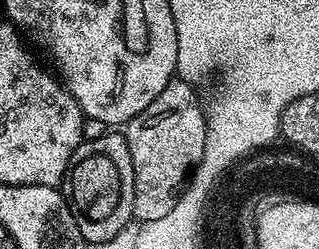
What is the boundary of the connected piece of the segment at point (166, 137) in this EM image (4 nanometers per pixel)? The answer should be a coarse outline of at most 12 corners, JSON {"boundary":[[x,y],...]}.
{"boundary":[[175,78],[124,125],[133,219],[176,206],[206,141],[195,85]]}

